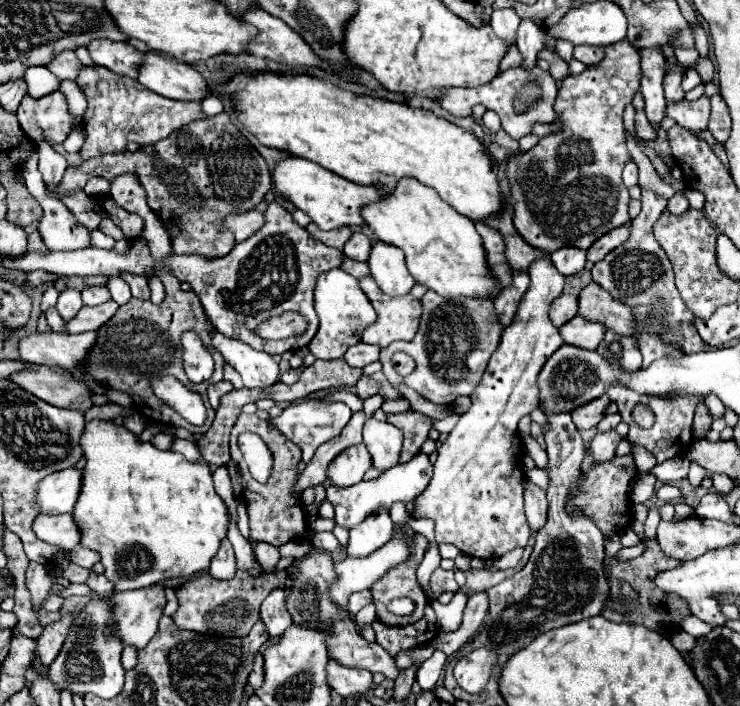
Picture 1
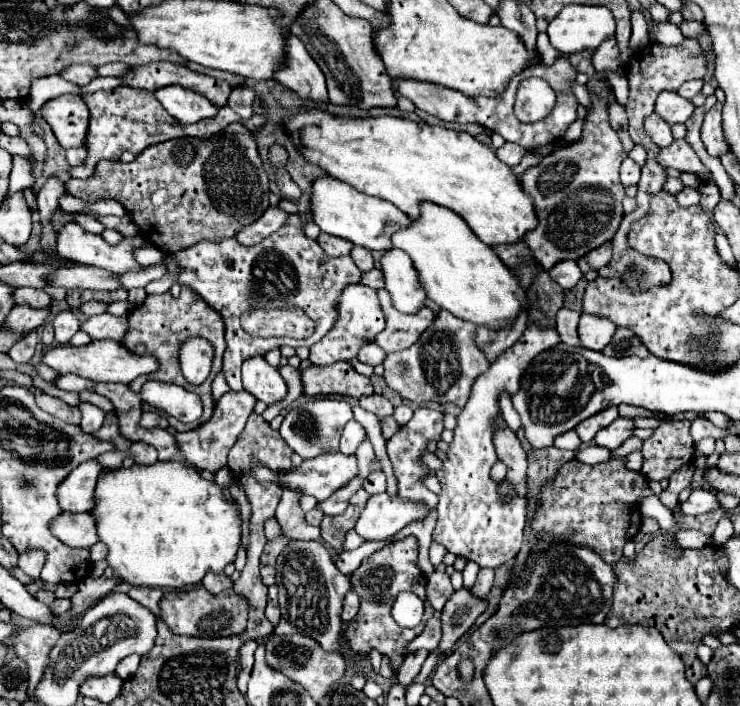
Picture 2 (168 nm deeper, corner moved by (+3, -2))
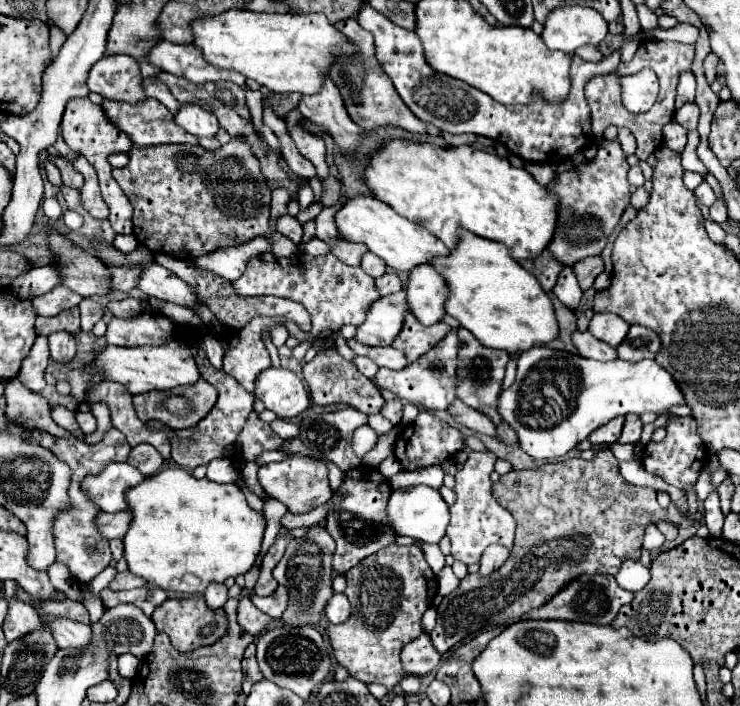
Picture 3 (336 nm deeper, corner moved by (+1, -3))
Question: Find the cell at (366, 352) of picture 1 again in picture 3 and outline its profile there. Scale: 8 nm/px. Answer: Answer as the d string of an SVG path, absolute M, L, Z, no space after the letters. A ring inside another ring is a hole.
M347 340L347 346L355 352L355 354L361 354L361 356L367 356L371 358L377 366L385 366L385 368L391 368L391 370L399 370L399 368L407 368L407 360L403 358L403 352L391 348L391 346L377 346L377 348L369 348L369 346L363 346L359 344L357 340Z

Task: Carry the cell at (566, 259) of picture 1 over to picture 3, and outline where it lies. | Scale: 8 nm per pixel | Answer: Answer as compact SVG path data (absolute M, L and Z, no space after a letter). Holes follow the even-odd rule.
M569 266L563 268L563 272L561 272L559 280L557 280L557 286L553 288L553 294L569 310L575 310L579 306L579 300L581 300L583 292L581 292L579 282L577 282L577 278L575 278L575 274L573 274L573 270Z

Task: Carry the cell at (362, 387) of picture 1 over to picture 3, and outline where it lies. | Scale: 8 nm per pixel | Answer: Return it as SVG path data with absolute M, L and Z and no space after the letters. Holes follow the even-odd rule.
M389 400L389 402L385 402L381 414L397 426L401 422L401 410L403 410L403 404L399 400Z

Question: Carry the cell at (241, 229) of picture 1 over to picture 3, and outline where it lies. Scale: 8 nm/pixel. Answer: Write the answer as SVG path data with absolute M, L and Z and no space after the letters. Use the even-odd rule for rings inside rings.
M281 216L281 218L277 220L277 230L279 230L279 234L287 236L287 238L293 240L295 244L301 244L303 228L301 228L301 224L299 224L295 218L291 218L291 216Z

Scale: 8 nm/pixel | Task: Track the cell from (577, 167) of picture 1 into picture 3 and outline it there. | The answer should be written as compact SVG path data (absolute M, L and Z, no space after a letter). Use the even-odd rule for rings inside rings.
M603 140L595 160L579 166L579 172L561 172L557 182L549 184L549 188L559 198L559 222L555 230L555 238L549 244L549 252L555 254L567 266L577 264L583 258L599 256L617 226L623 210L629 206L629 182L627 182L629 164L619 146L619 142Z

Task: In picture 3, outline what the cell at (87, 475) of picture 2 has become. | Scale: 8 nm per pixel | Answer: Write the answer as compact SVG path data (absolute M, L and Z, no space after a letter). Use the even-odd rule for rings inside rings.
M113 462L107 464L99 476L87 476L87 480L83 482L83 490L99 504L103 512L119 512L127 510L125 492L143 480L145 476L127 462Z

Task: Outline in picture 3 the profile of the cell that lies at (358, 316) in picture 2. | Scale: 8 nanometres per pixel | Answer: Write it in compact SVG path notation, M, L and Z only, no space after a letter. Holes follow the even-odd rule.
M405 290L379 298L379 300L369 308L367 320L357 328L357 342L367 344L367 346L389 346L389 344L395 340L395 336L401 332L403 320L405 320L405 314L407 314L407 312L409 312L409 306L407 306Z

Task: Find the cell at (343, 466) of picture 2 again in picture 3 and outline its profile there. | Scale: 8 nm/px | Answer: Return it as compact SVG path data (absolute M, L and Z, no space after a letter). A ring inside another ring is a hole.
M293 454L291 458L287 456L281 462L273 462L273 464L265 464L259 468L257 472L257 480L263 488L263 492L267 492L267 496L277 498L279 502L283 502L287 506L289 512L293 514L303 514L309 512L313 508L317 508L319 504L327 504L333 496L333 490L329 486L327 480L327 464L309 456L301 456L301 454Z

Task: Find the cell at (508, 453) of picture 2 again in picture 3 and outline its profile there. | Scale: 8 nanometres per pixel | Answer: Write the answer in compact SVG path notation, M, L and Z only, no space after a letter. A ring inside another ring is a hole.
M455 398L455 404L451 404L451 408L447 408L447 414L451 414L455 418L457 424L475 430L479 434L487 434L487 436L495 436L495 426L491 420L487 420L487 416L483 416L481 412L467 408L463 402L459 402Z

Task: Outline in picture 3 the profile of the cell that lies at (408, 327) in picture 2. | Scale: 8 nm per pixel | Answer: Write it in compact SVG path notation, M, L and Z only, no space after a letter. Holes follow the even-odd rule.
M407 314L403 330L393 340L391 346L401 350L409 362L415 362L429 348L433 348L439 340L443 340L443 336L447 332L451 332L451 326L447 326L445 322L437 322L433 326L423 326L423 324L419 324L419 320L415 320L413 314Z

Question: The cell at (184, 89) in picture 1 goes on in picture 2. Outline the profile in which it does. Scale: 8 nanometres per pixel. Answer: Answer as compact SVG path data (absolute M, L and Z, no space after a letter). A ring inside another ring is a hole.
M161 87L153 93L157 101L181 123L195 123L217 115L217 107L209 103L209 99L197 91L189 91L187 87Z

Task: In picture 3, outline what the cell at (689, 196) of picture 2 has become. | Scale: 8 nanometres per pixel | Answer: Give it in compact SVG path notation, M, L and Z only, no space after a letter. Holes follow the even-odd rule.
M705 182L695 190L695 196L697 196L697 200L699 200L701 204L705 204L705 206L713 206L713 204L715 204L715 194L713 194L713 190L711 190Z

